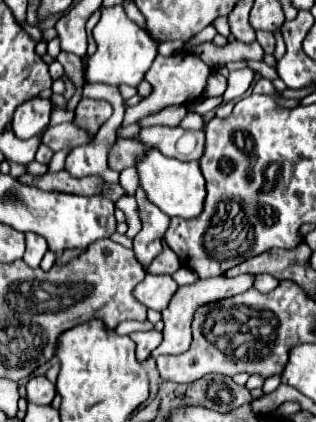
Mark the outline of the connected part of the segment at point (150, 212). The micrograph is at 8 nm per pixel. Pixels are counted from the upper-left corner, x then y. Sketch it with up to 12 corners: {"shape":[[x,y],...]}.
{"shape":[[136,190],[142,230],[134,238],[148,266],[162,252],[170,218]]}

